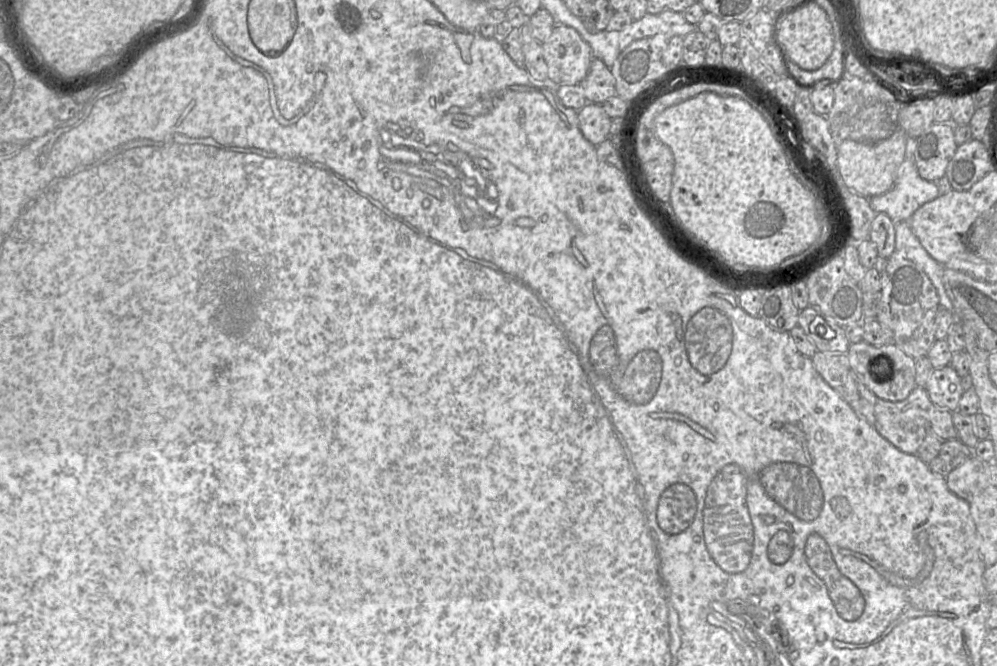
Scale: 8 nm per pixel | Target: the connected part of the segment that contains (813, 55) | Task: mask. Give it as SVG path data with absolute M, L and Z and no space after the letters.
M815 3L785 16L778 26L778 39L792 63L808 71L821 68L834 49L833 27L826 12Z

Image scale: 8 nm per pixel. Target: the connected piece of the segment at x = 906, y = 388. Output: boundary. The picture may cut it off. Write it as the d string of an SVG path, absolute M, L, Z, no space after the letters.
M861 341L850 344L846 355L857 378L878 398L891 402L903 401L917 387L916 360L894 344L875 346Z

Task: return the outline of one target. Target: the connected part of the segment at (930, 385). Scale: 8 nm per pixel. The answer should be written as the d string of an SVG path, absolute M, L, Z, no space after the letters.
M949 365L934 370L924 388L935 405L951 412L957 410L959 401L966 391L962 378Z

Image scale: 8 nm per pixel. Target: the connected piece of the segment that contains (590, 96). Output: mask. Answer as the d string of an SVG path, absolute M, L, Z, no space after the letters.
M595 57L580 86L588 103L602 104L616 95L615 78L611 69Z

